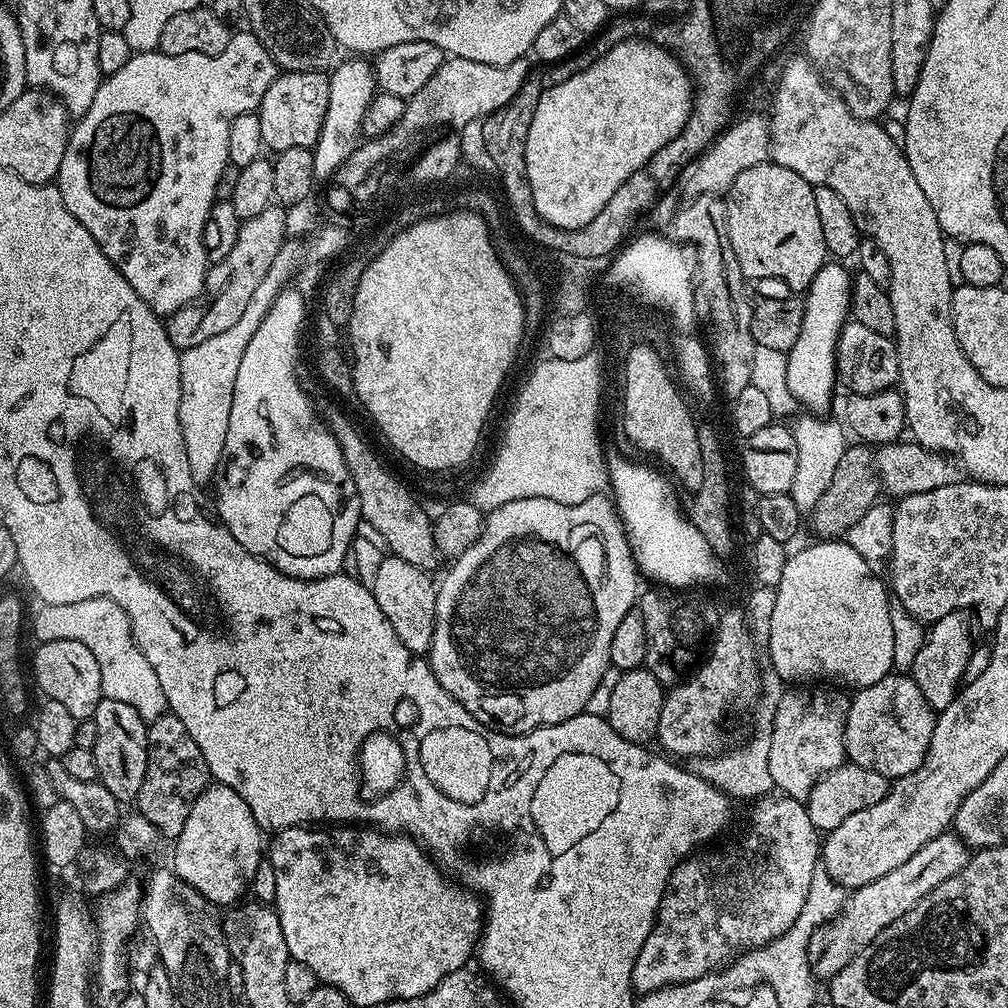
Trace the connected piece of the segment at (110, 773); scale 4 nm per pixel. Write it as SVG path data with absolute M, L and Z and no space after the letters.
M101 698L92 715L98 726L98 742L94 742L92 753L98 762L98 779L101 784L121 802L135 801L138 790L142 790L142 778L146 778L148 757L148 724L126 702L114 702Z

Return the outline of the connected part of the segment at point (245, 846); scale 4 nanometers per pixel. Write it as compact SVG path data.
M219 782L204 788L190 810L182 833L173 846L171 869L218 908L235 905L251 887L255 871L264 860L261 829L250 811L230 787Z

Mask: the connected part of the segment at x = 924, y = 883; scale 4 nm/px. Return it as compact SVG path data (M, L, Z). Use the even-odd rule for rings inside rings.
M949 830L938 838L930 838L930 842L926 842L926 846L918 850L918 854L912 855L907 862L902 862L902 866L890 870L890 874L882 874L882 878L874 878L874 882L855 889L845 899L840 915L827 926L813 932L808 943L808 958L813 973L820 978L838 974L838 970L842 970L842 966L846 966L858 953L866 950L866 946L870 946L870 942L874 942L874 938L878 938L878 934L882 934L882 930L890 926L890 922L902 918L902 914L906 914L906 910L926 898L926 894L934 890L934 886L942 886L946 878L954 878L954 874L958 874L958 870L968 864L969 855L968 845L955 831Z

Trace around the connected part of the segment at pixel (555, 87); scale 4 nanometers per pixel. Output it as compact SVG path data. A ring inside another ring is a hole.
M647 38L622 42L606 55L596 56L566 82L548 84L538 98L530 134L526 134L526 178L537 216L554 228L570 232L593 221L630 174L645 171L650 158L670 138L678 138L692 113L693 99L694 80L689 69L672 52Z

